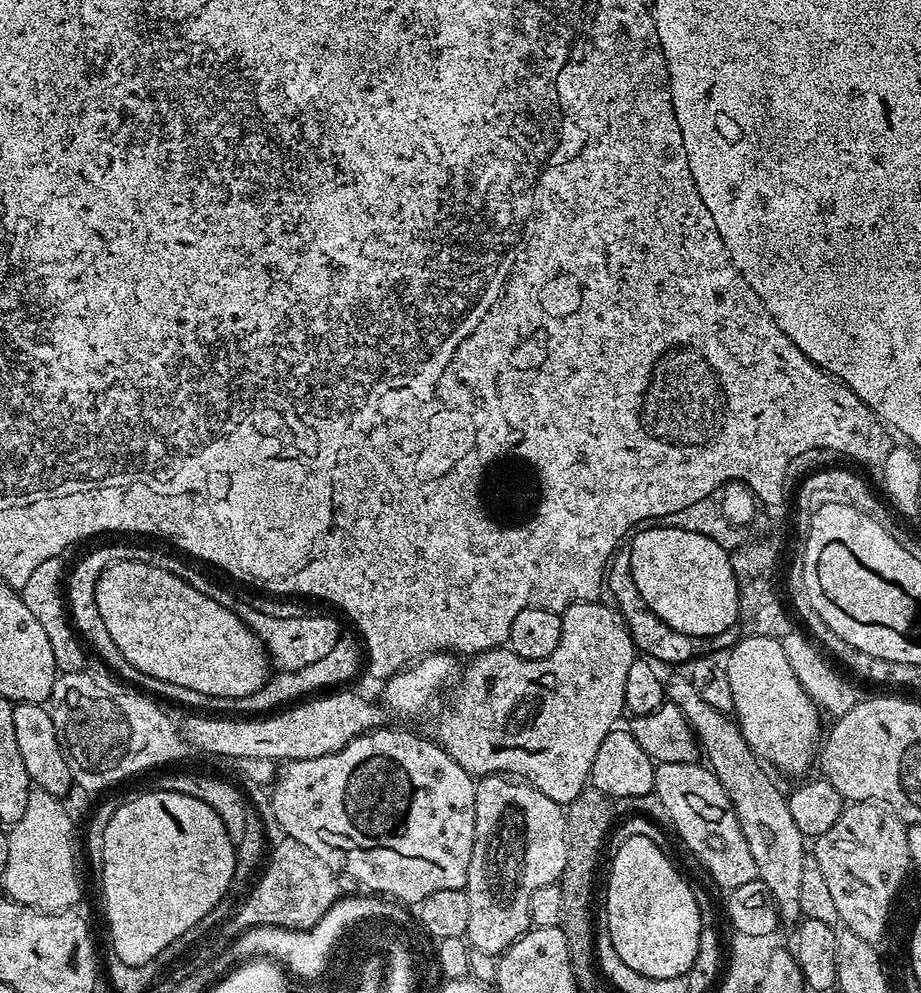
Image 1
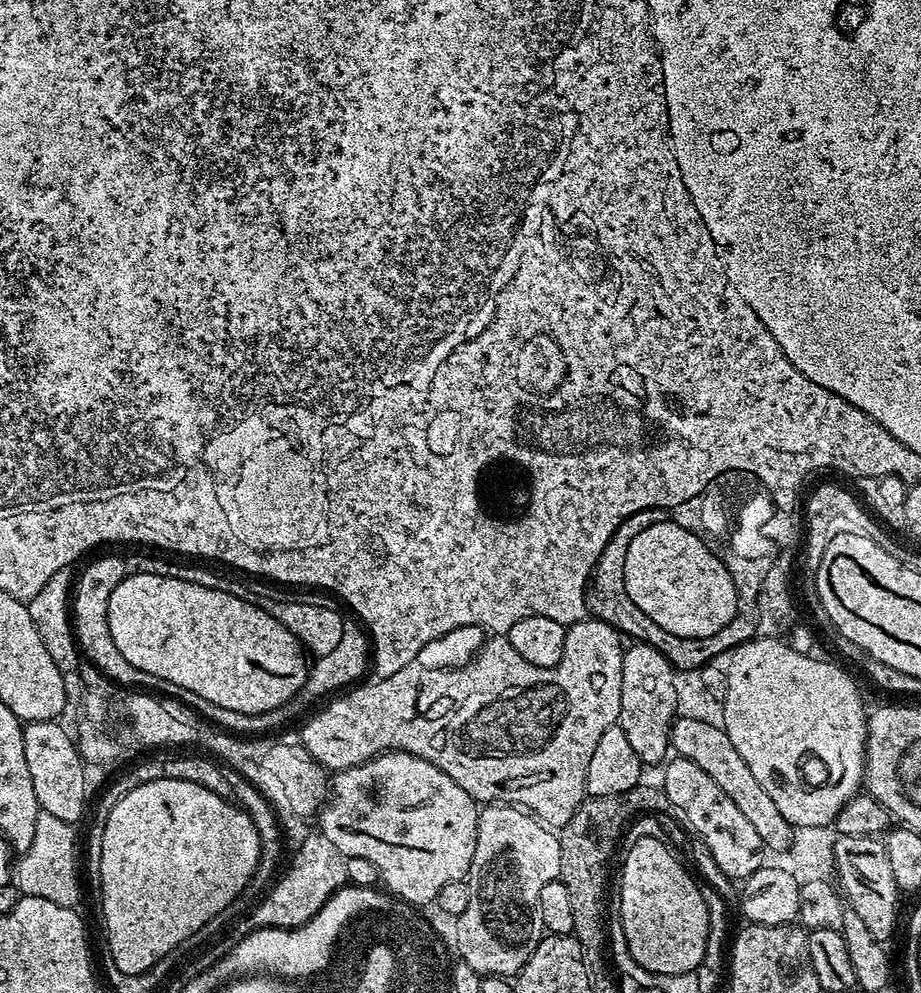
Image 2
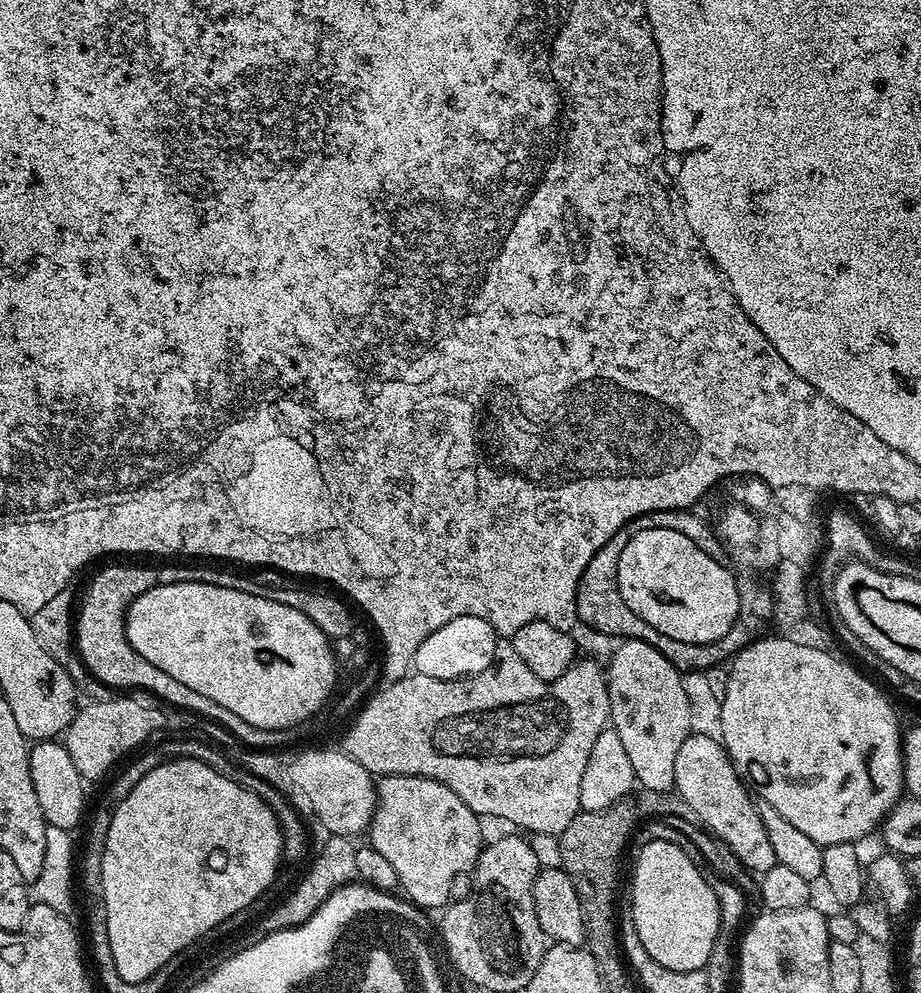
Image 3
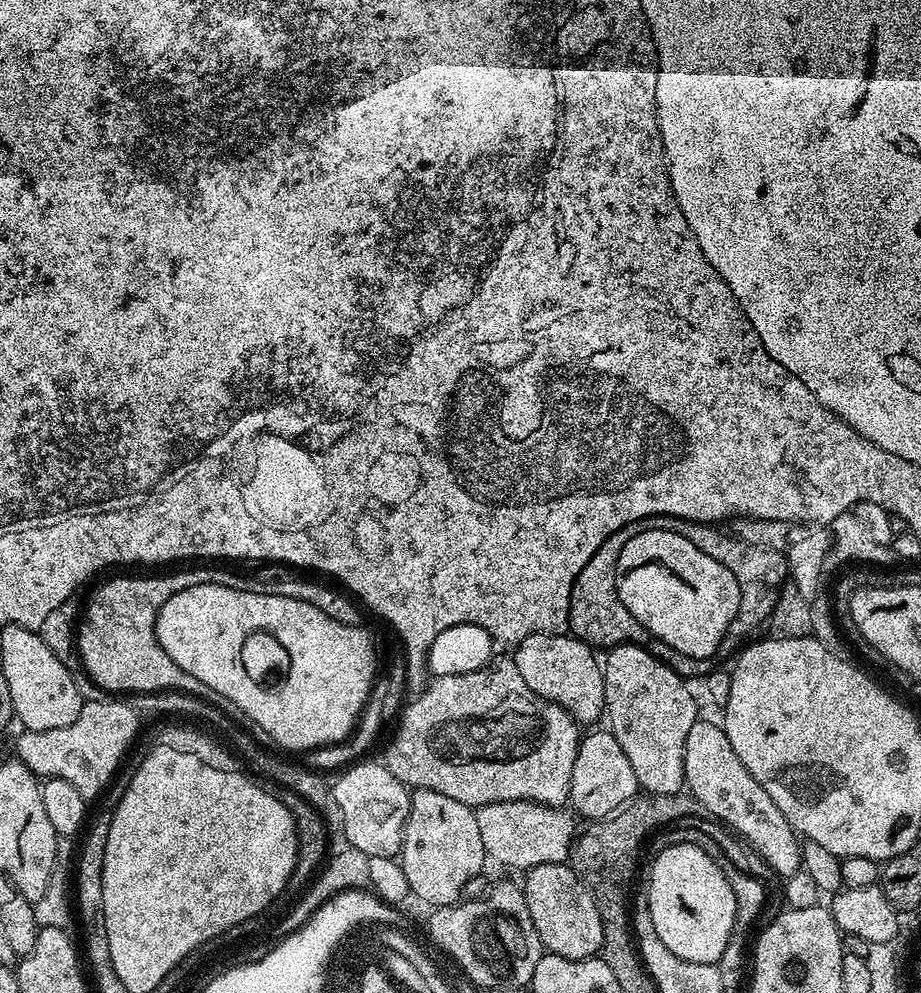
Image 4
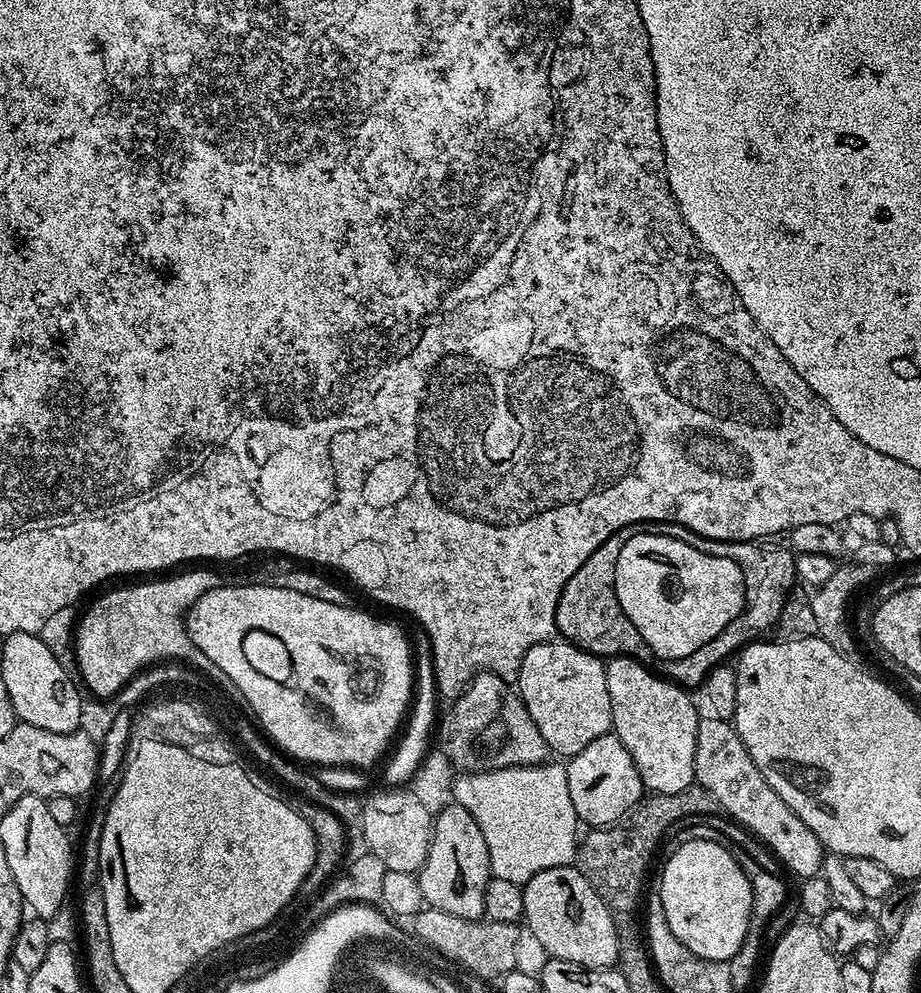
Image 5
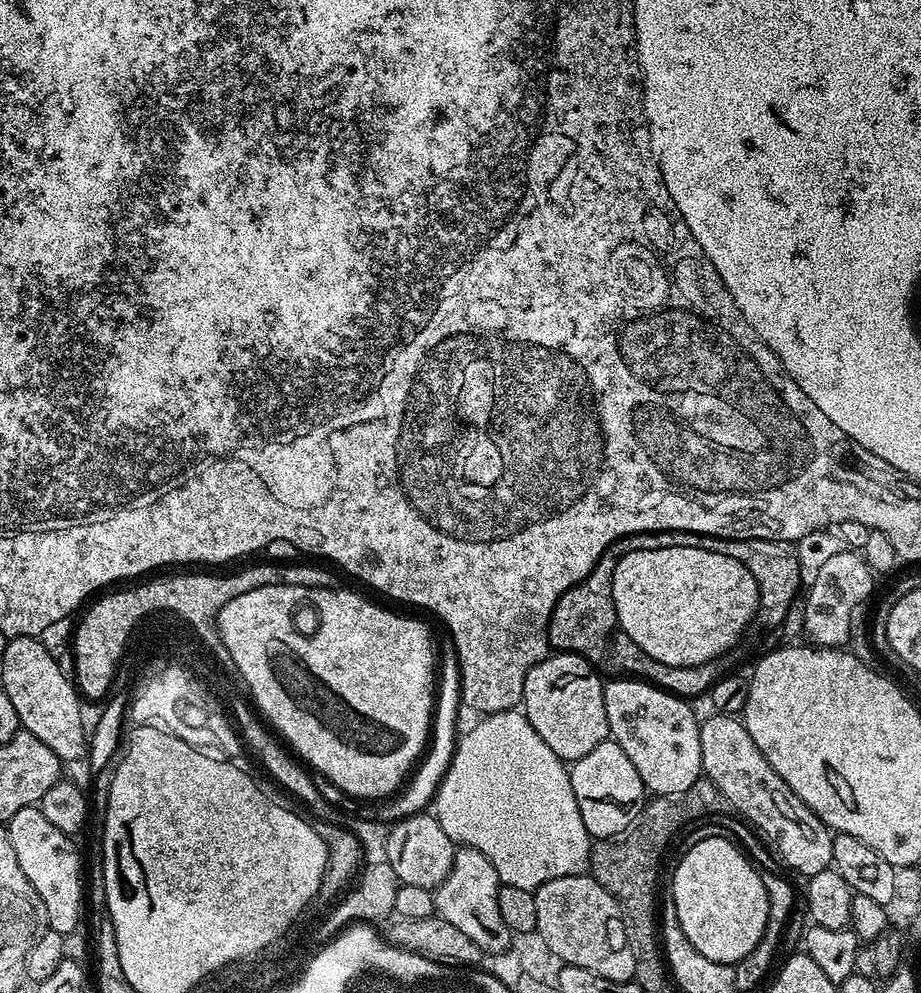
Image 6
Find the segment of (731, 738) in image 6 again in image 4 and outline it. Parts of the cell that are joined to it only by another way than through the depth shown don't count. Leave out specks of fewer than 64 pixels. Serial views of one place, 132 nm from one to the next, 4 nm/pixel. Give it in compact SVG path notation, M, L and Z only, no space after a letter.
M696 719L686 736L684 755L684 783L687 791L698 802L702 802L705 813L724 824L729 824L780 878L787 878L801 871L801 837L786 822L786 814L774 806L774 798L758 786L758 782L742 766L742 758L734 754L730 738L726 738L723 727L714 722Z

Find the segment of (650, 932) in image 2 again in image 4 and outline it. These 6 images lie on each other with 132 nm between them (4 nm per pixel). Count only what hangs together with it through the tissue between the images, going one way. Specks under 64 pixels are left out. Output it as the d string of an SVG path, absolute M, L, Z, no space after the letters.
M692 844L670 846L669 849L655 853L656 861L652 864L652 873L648 876L648 905L650 906L650 918L654 922L654 930L662 938L666 950L670 954L678 954L683 960L694 962L720 962L723 951L732 938L735 928L736 908L734 892L726 874L710 858L706 851Z

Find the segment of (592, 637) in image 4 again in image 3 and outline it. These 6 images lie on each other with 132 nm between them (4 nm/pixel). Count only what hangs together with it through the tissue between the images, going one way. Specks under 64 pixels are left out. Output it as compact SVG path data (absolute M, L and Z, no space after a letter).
M594 554L594 558L587 563L582 578L579 579L579 590L575 598L576 617L582 623L594 631L612 636L614 640L633 639L646 642L654 646L670 662L680 662L682 666L692 666L698 658L698 650L692 648L692 643L680 642L678 639L668 638L661 634L648 622L638 618L638 614L630 609L630 606L622 599L619 588L600 588L600 556Z

